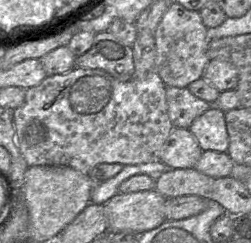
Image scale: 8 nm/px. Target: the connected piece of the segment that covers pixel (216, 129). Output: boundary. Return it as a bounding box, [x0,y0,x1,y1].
[188,105,229,152]

